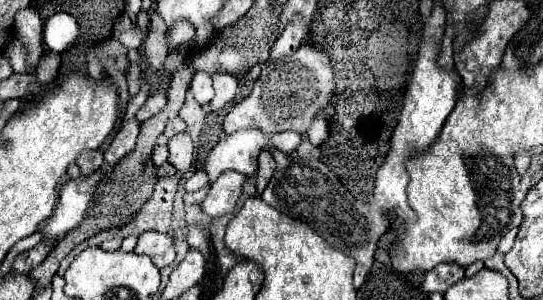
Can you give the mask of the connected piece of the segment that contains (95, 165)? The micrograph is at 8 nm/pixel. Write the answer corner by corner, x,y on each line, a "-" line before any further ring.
99,149
95,151
85,151
77,157
77,165
81,167
81,175
91,175
103,165
103,153

